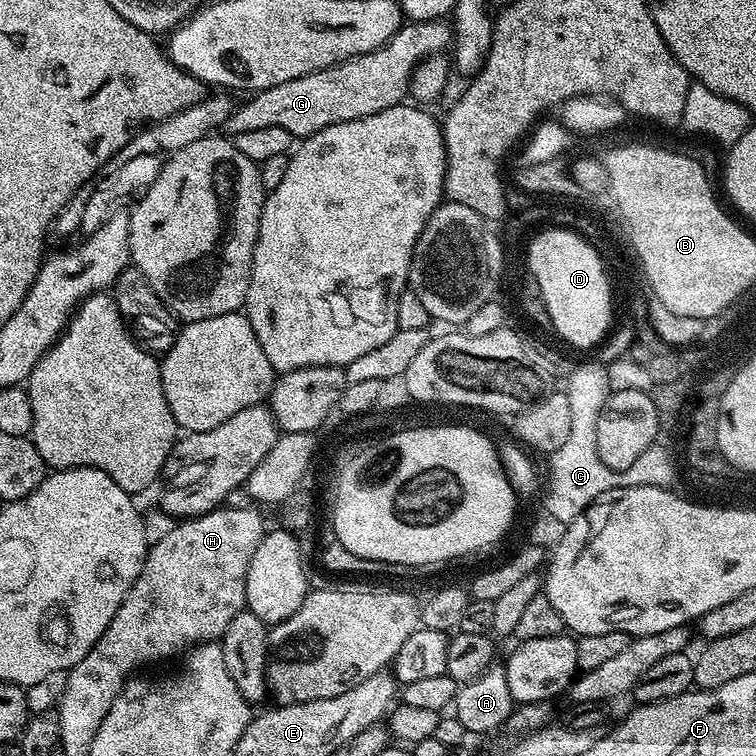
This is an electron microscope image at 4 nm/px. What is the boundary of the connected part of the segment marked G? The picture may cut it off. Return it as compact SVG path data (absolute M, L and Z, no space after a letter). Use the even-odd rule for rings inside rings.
M443 19L427 20L421 24L405 23L378 50L370 50L302 78L294 78L294 82L282 82L282 86L270 86L261 92L251 93L245 104L237 103L233 107L232 116L224 123L223 131L234 138L238 134L246 134L246 130L282 126L282 130L290 130L294 138L307 138L318 130L326 130L326 126L390 110L390 106L405 103L409 95L408 83L417 64L429 54L443 53L443 48L447 49L452 43L453 25Z

